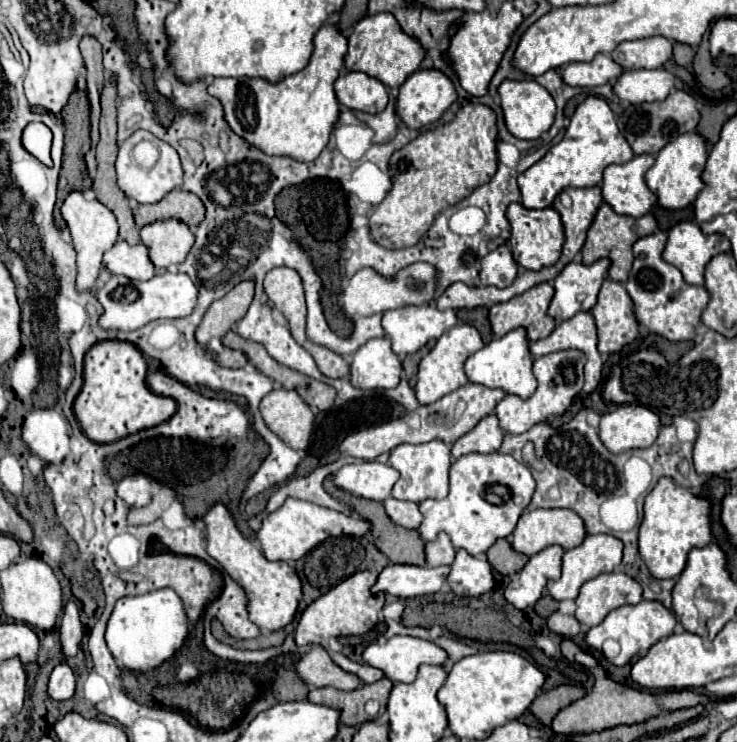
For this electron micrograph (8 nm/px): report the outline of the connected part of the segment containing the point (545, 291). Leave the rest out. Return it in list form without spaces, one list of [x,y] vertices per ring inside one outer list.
[[[545,282],[545,284],[533,286],[521,296],[511,298],[509,302],[493,304],[489,310],[493,336],[501,338],[509,330],[523,326],[529,342],[547,338],[555,328],[555,320],[547,316],[551,298],[553,298],[553,286]]]

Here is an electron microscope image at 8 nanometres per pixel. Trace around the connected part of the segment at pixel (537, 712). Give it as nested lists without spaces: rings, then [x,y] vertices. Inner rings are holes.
[[[565,684],[565,686],[557,686],[557,688],[549,690],[549,692],[539,694],[539,696],[533,700],[533,704],[529,706],[529,710],[531,710],[531,714],[533,714],[543,726],[549,726],[551,720],[553,720],[553,716],[555,716],[561,708],[569,706],[571,702],[579,700],[581,696],[585,696],[585,690],[579,688],[579,686],[567,686],[567,684]]]

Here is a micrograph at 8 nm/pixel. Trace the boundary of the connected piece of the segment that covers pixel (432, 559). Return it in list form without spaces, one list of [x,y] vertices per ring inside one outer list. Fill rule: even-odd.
[[[439,532],[437,540],[433,542],[425,542],[425,558],[427,558],[427,566],[441,566],[441,564],[453,564],[453,556],[455,556],[455,548],[449,540],[449,536],[445,532]]]

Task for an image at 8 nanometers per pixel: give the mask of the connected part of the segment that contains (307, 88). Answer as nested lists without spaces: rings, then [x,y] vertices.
[[[325,24],[315,34],[311,60],[301,72],[287,76],[279,84],[263,78],[215,78],[209,84],[209,94],[221,102],[227,126],[249,146],[259,148],[267,156],[289,156],[297,162],[311,162],[327,146],[339,118],[333,84],[343,70],[345,52],[347,38],[337,26]]]

